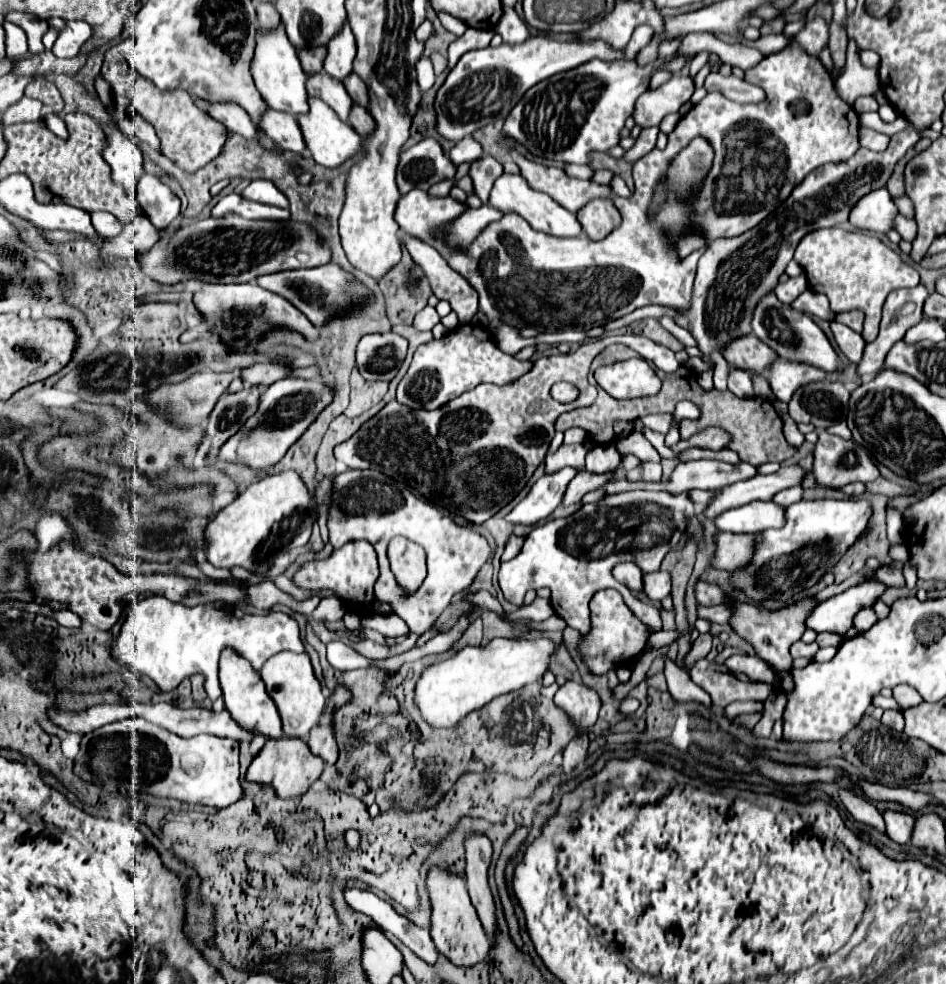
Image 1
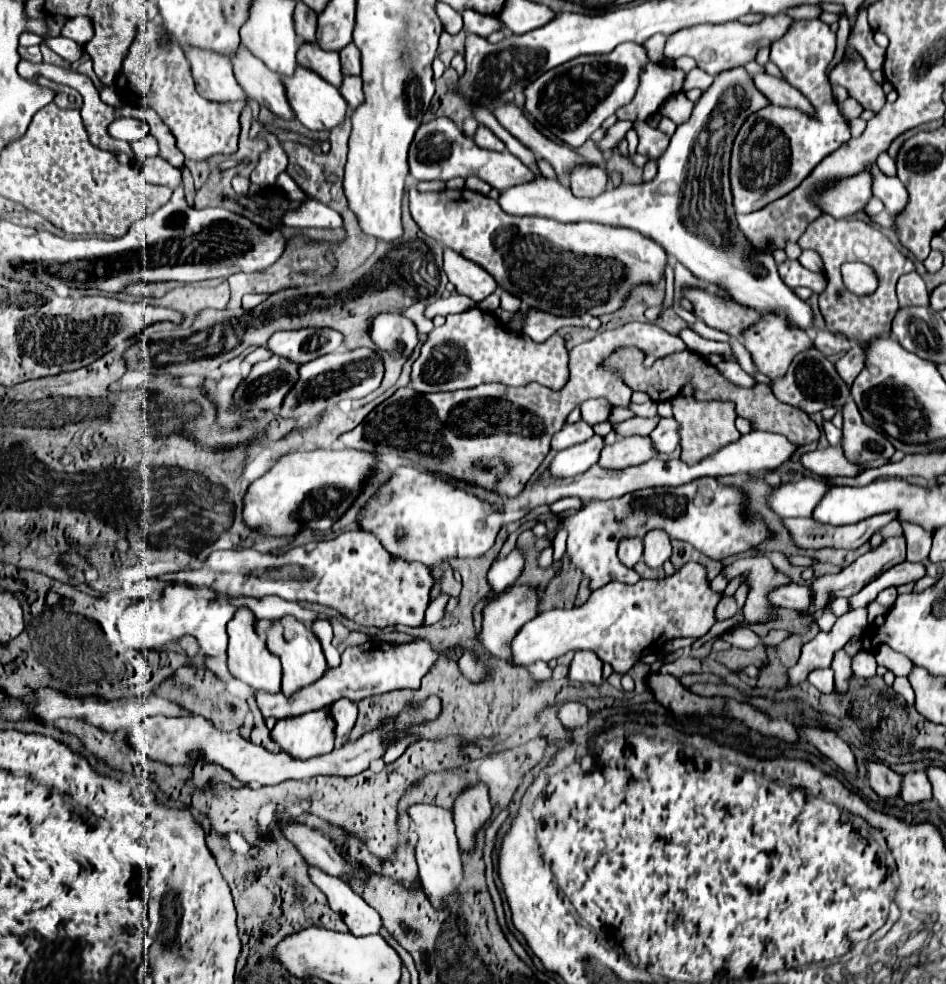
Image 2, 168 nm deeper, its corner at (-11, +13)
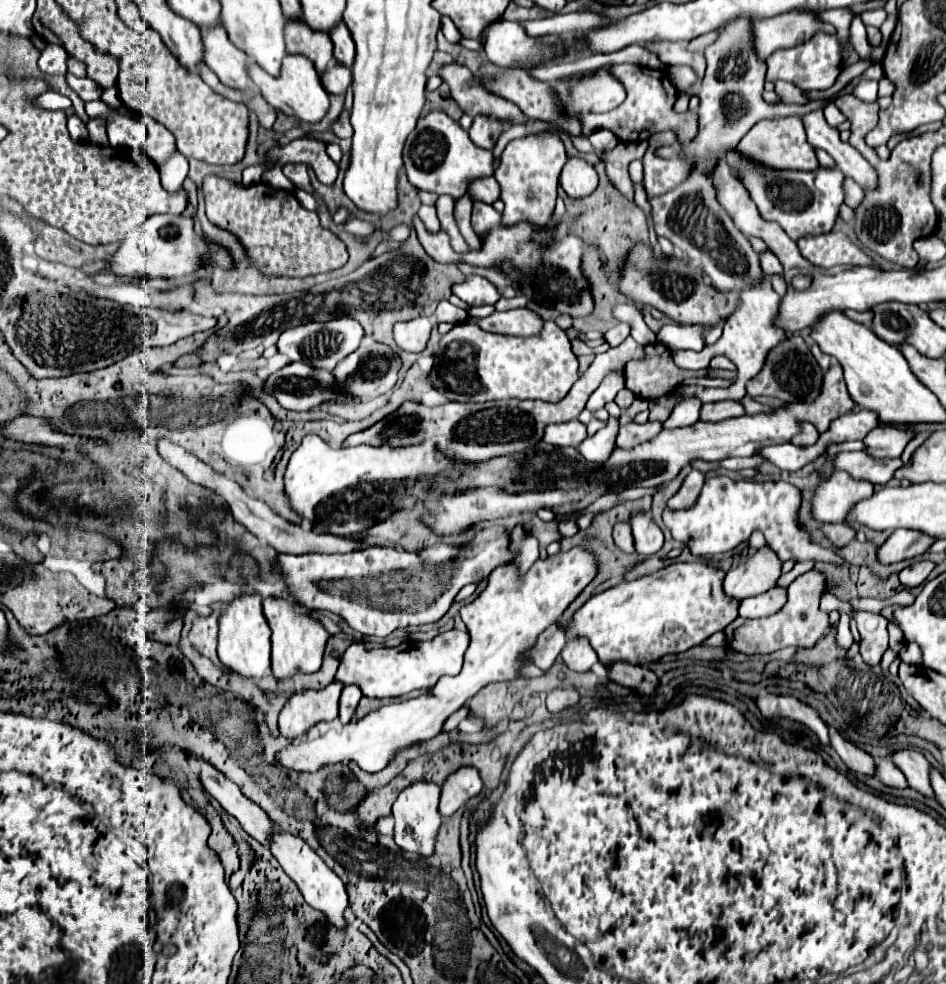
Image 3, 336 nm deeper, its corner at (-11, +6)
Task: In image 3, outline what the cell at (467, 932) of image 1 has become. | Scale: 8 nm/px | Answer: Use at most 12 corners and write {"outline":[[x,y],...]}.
{"outline":[[414,781],[392,805],[394,841],[432,855],[440,787]]}

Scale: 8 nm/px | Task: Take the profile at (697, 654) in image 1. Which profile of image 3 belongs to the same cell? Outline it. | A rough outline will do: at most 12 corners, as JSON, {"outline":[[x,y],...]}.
{"outline":[[768,545],[730,569],[726,595],[746,599],[772,589],[782,573]]}

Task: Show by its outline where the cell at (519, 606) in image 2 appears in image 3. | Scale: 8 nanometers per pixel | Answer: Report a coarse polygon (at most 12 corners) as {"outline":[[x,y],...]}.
{"outline":[[584,547],[488,575],[460,607],[462,671],[348,725],[318,723],[276,761],[380,771],[438,735],[596,575]]}

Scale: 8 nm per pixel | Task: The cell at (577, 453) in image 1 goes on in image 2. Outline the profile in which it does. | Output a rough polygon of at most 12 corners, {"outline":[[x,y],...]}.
{"outline":[[586,422],[566,424],[554,438],[552,450],[582,444],[594,430]]}

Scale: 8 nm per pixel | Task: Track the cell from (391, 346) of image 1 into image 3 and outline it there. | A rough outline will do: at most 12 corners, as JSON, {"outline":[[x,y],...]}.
{"outline":[[432,319],[396,323],[394,341],[420,353],[430,339]]}

